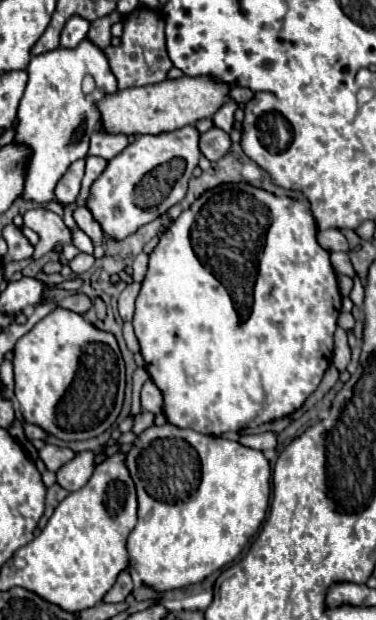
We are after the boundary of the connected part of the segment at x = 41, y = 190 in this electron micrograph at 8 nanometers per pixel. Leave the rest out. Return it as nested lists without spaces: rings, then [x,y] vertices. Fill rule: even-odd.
[[[83,39],[77,49],[57,47],[53,51],[31,57],[27,67],[29,81],[25,95],[19,103],[17,111],[17,135],[19,143],[25,143],[33,149],[33,157],[29,159],[25,173],[25,191],[23,197],[47,203],[53,199],[53,189],[67,167],[87,155],[89,137],[99,127],[99,113],[95,109],[95,101],[101,101],[105,95],[117,91],[117,79],[109,69],[105,53],[93,45],[89,39]],[[85,75],[93,75],[97,87],[93,93],[85,95],[81,91],[81,81]]]

